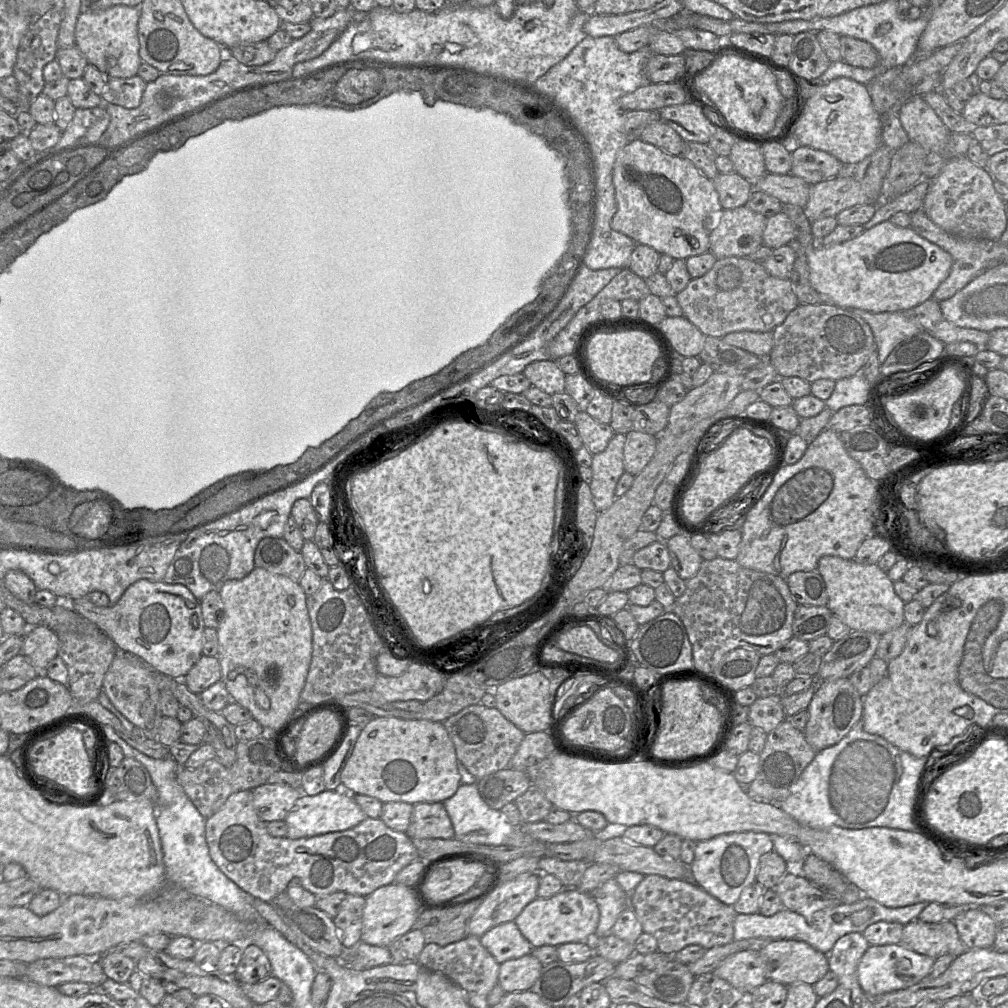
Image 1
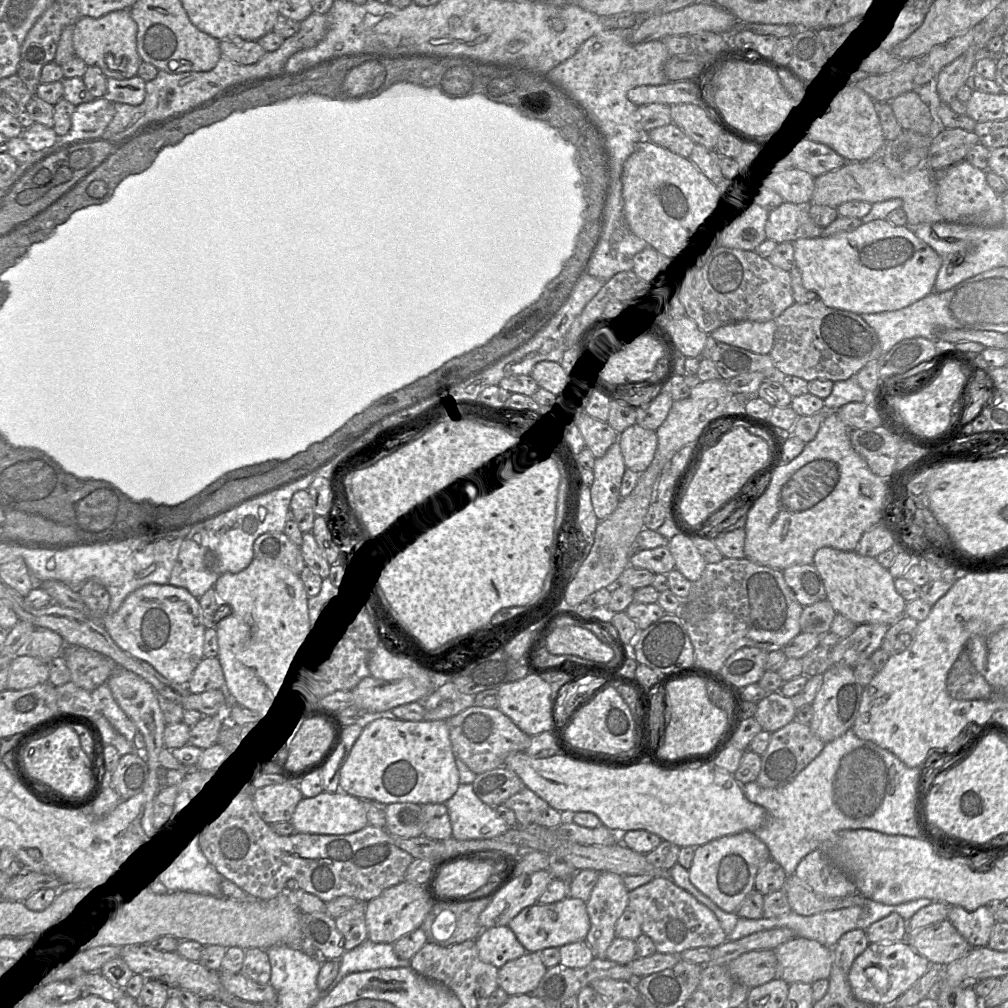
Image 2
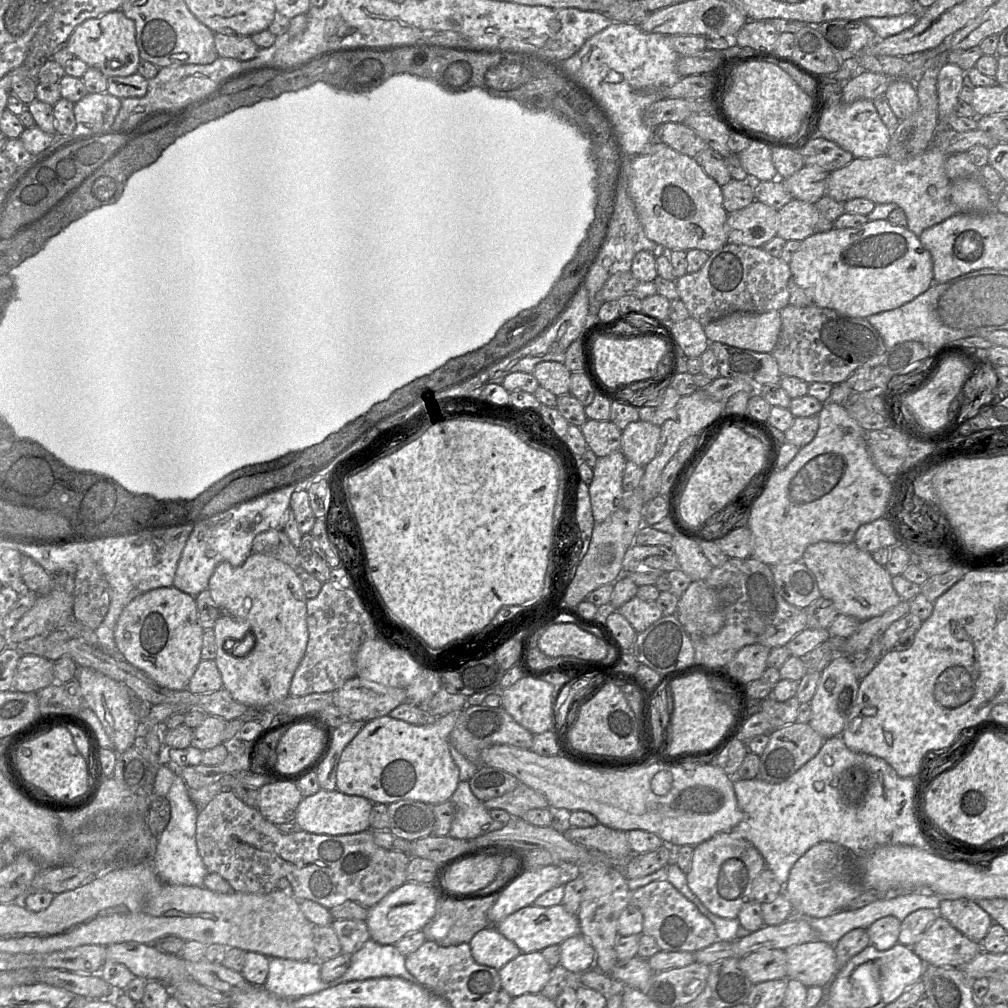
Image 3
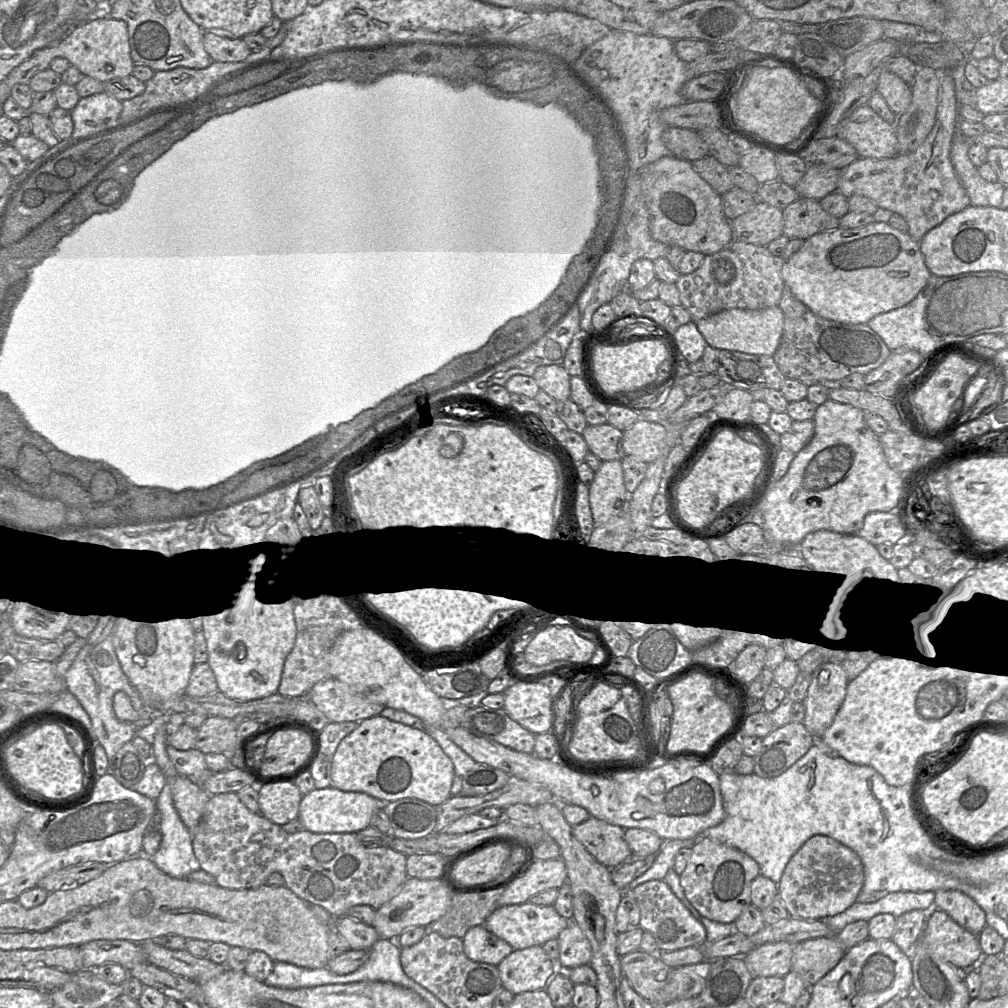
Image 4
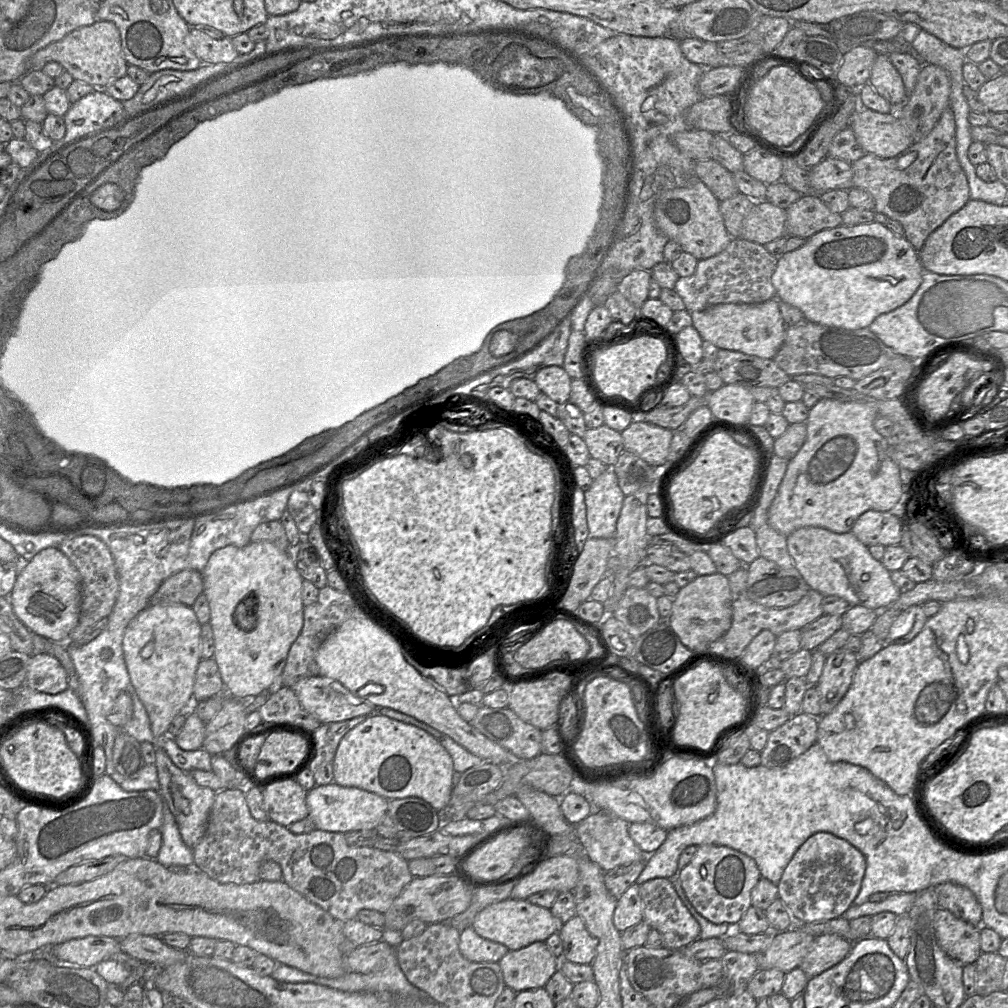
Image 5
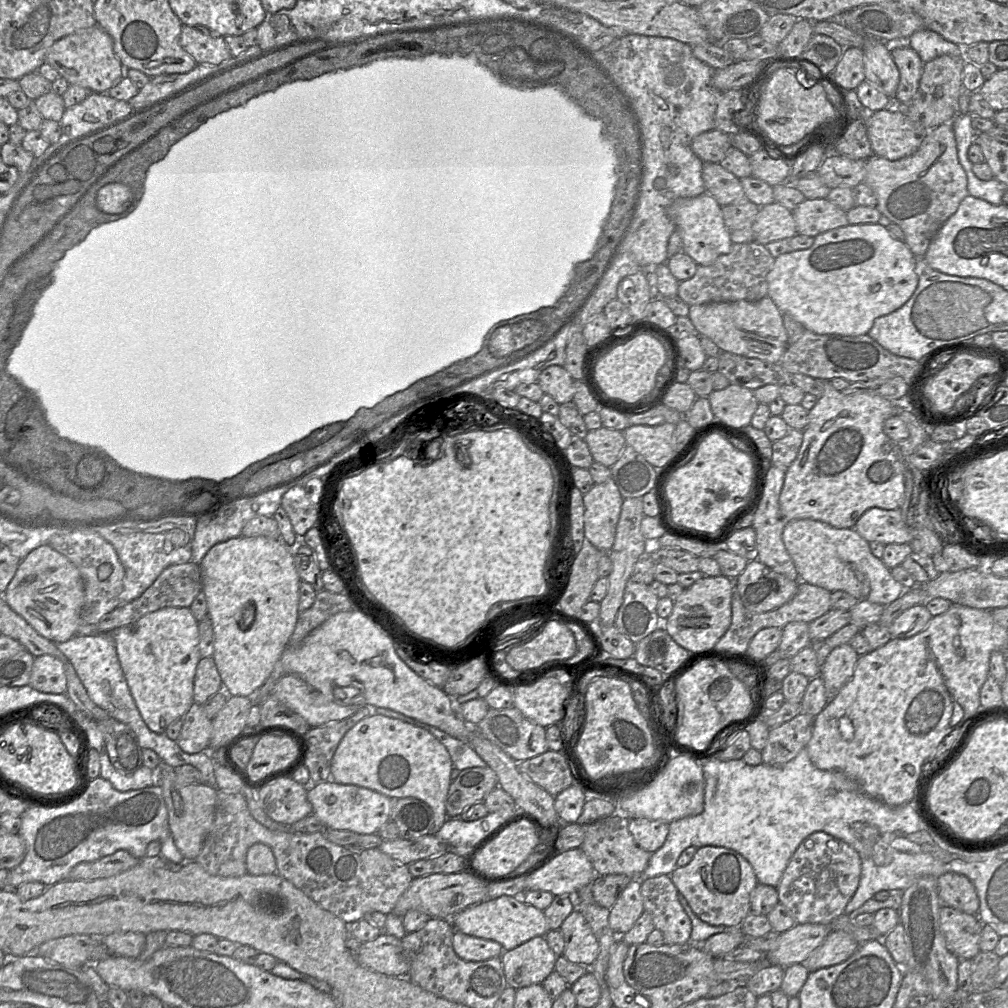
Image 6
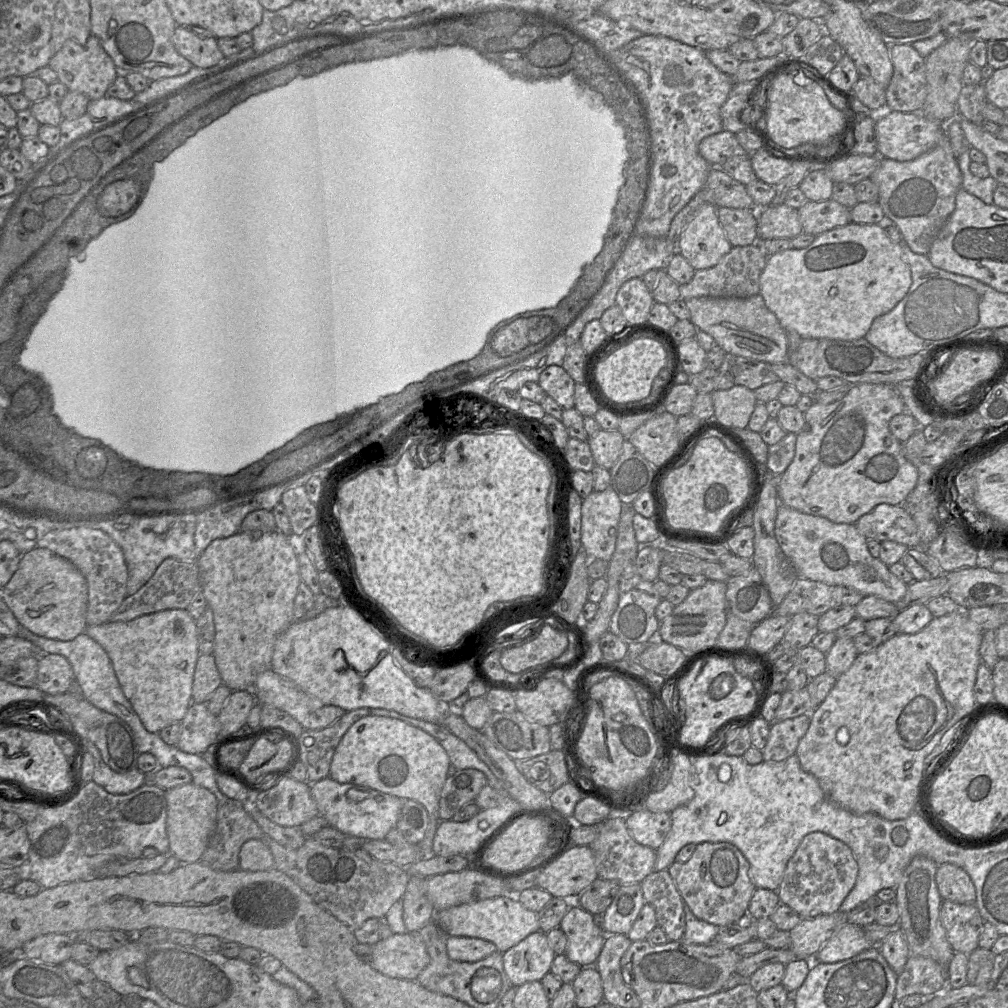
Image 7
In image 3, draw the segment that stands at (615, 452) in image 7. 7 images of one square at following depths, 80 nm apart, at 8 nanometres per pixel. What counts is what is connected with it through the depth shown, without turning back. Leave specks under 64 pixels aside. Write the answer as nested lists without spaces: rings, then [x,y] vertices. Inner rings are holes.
[[[587,419],[580,430],[588,449],[597,458],[604,457],[620,449],[621,430],[609,420]]]

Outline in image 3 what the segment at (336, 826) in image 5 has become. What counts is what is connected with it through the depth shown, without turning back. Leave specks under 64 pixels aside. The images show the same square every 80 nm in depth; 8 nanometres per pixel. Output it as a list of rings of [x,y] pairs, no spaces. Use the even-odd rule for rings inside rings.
[[[320,789],[311,796],[303,797],[296,813],[295,821],[302,831],[313,834],[346,835],[370,829],[370,813],[373,803],[356,795],[348,795],[338,790]]]

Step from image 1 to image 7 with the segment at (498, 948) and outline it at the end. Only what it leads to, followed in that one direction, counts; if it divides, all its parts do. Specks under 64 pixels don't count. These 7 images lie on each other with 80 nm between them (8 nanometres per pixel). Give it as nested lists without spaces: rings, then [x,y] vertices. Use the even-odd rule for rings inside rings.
[[[448,936],[448,956],[455,961],[477,962],[497,951],[496,946],[482,938]]]

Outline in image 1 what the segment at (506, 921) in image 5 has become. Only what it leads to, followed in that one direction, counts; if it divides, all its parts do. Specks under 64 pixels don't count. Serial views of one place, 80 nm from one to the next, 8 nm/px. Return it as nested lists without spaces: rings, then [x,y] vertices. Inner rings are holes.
[[[564,888],[551,898],[536,897],[514,922],[533,948],[544,945],[558,947],[572,942],[592,942],[599,922],[599,909],[592,894],[576,888]]]

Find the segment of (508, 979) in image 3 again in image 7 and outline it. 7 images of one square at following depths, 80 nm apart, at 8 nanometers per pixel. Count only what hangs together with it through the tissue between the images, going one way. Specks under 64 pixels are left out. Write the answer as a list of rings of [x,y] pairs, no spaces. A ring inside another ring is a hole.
[[[537,931],[502,953],[504,971],[513,987],[541,981],[555,956],[546,933]]]

